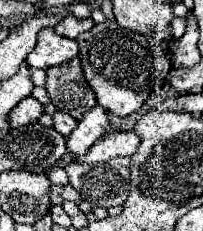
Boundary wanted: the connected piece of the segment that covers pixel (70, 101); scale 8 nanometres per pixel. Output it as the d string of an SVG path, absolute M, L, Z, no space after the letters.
M73 59L65 65L51 67L47 71L47 93L51 97L51 103L75 117L81 119L91 107L95 107L95 93L89 87L89 83L83 77L79 59Z

